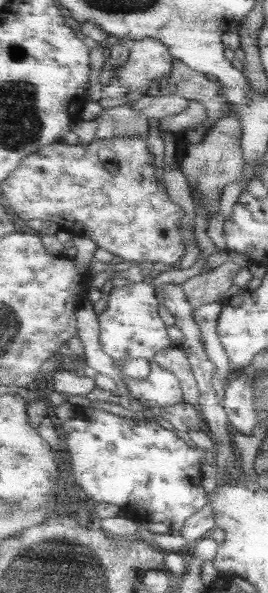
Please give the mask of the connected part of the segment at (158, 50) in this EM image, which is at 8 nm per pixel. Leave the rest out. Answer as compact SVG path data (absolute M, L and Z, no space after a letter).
M147 37L147 39L137 39L131 43L131 57L119 69L119 77L131 91L143 89L145 95L149 93L149 87L163 77L169 77L171 71L175 69L177 57L173 57L171 49L167 43Z

